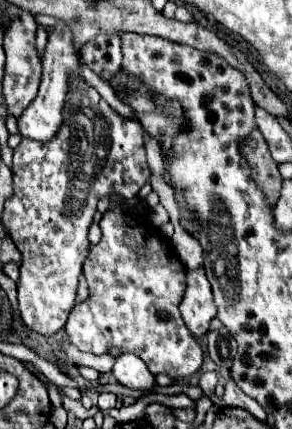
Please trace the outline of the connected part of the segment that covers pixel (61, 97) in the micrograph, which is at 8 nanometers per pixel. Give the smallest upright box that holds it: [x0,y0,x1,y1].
[19,21,137,143]

